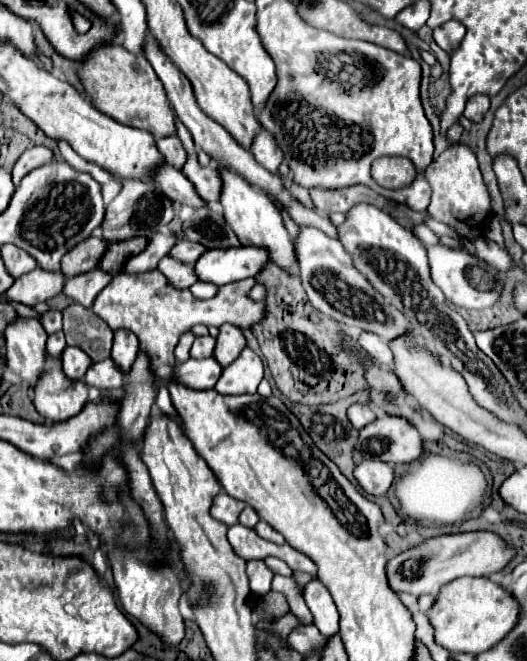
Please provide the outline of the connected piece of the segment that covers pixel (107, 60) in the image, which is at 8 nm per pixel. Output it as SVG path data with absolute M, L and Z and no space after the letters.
M108 43L108 47L96 47L88 59L80 61L78 77L90 103L118 123L128 123L132 127L152 131L154 137L172 135L176 131L174 111L164 95L164 87L144 57L128 53L118 43Z

